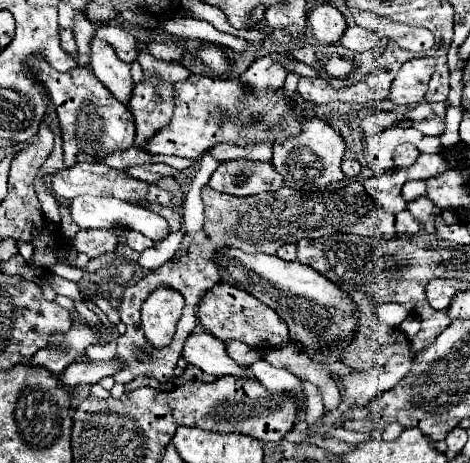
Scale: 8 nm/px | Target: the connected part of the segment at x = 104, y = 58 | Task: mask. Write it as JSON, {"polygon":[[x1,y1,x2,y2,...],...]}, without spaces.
{"polygon":[[92,39,92,59,90,59,90,67,94,67,94,75,106,85,106,89,120,101,120,103,128,103,132,89,134,89,134,81,130,75,130,65,122,63,114,49,100,39]]}

